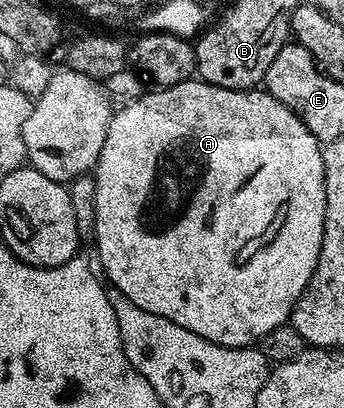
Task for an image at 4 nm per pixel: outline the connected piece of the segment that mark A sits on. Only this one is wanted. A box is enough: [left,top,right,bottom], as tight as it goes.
[94,78,326,348]

